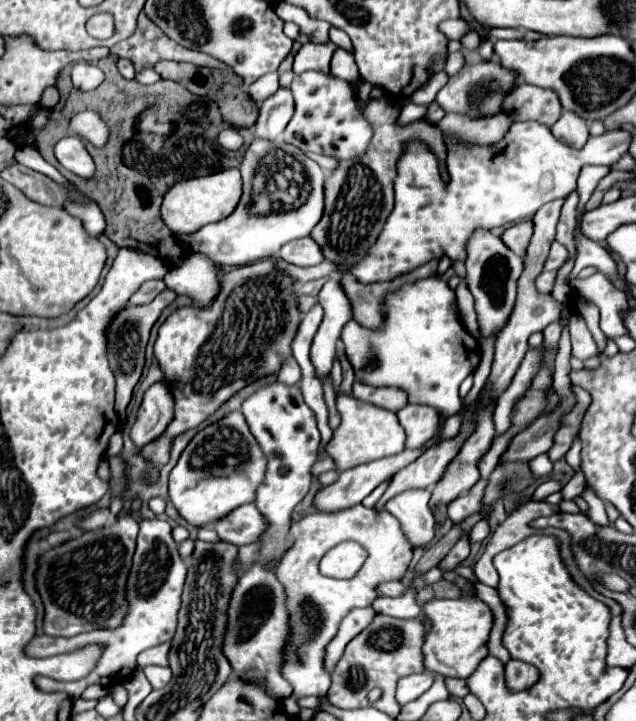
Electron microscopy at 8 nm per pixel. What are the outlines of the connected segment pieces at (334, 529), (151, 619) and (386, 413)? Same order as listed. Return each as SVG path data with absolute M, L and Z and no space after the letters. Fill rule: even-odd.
M353 505L335 513L313 513L303 517L301 521L295 521L289 529L291 537L293 537L293 545L287 549L279 569L277 569L277 577L279 581L285 585L287 589L287 611L289 611L289 619L291 619L291 637L289 637L289 645L285 649L285 665L283 665L283 677L293 685L293 699L301 699L307 695L327 695L327 689L331 685L331 677L329 673L325 673L323 667L323 657L325 657L325 645L333 639L333 635L337 633L339 623L343 621L343 617L355 609L355 607L369 607L375 599L377 599L377 585L385 583L385 581L401 581L409 569L413 551L409 551L409 543L401 531L399 521L383 511L377 513L375 509L367 509L363 505ZM341 541L361 541L361 545L367 549L369 557L365 561L365 565L361 567L361 571L353 577L353 579L331 579L319 573L319 561L321 557L335 547Z
M145 519L141 521L141 531L137 539L137 551L133 557L133 567L127 579L127 601L129 601L129 613L125 617L125 623L119 629L97 629L91 633L81 633L71 639L55 639L49 635L37 635L27 645L29 657L53 657L53 655L65 655L79 649L79 645L91 645L101 643L103 655L99 657L95 669L81 681L73 683L55 683L53 691L65 691L73 699L81 697L87 685L99 683L99 685L115 685L125 681L137 667L137 655L149 647L161 645L165 641L171 641L177 627L177 611L181 603L183 583L187 565L179 557L177 543L171 535L171 525L163 519Z
M339 395L337 409L341 413L341 425L335 429L333 439L327 445L327 455L335 461L337 471L345 471L361 463L389 457L405 449L405 431L401 429L393 411L355 399L353 395Z

